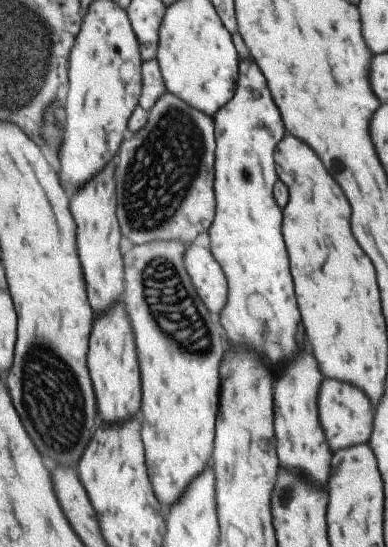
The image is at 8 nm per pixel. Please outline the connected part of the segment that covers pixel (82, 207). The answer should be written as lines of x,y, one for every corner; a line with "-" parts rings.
113,160
95,172
95,176
79,188
71,200
69,210
75,220
77,256
83,272
85,292
95,316
107,312
123,292
123,262
119,254
119,226
115,218
115,190
113,190

